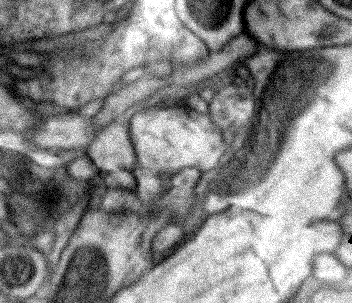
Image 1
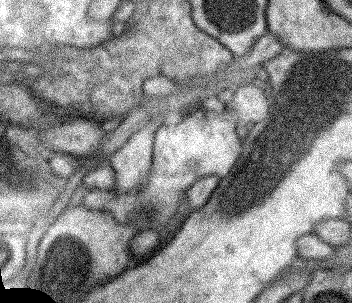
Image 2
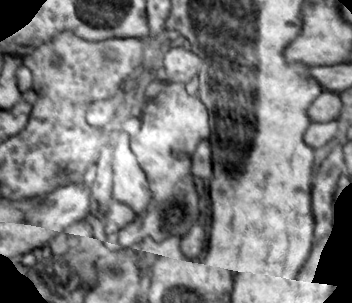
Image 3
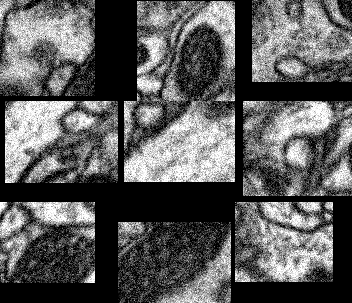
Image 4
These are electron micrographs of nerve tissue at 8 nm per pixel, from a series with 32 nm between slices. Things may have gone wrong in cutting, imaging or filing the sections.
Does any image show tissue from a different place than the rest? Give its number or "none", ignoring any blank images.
none

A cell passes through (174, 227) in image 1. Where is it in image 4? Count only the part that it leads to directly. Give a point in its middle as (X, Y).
(146, 116)

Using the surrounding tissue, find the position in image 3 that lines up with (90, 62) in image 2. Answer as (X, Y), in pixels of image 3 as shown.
(33, 138)

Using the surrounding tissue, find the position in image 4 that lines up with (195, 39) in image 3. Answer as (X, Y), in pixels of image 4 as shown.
(12, 275)

